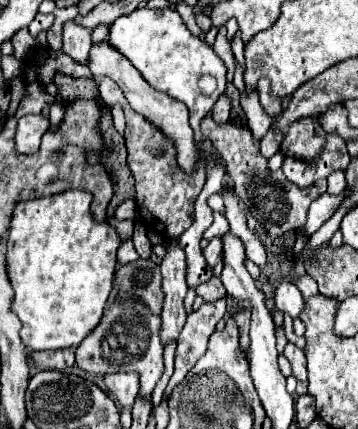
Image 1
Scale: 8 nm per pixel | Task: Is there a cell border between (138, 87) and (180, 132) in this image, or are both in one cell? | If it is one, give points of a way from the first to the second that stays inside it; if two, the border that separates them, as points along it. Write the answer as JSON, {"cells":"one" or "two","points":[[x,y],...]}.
{"cells":"one","points":[[162,111]]}

